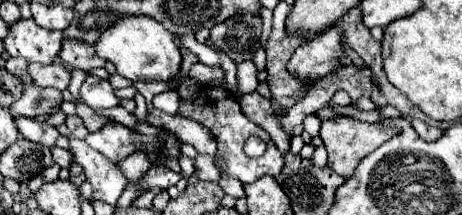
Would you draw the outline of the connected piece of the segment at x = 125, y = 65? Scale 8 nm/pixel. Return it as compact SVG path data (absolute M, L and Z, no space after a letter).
M127 17L117 21L113 27L101 33L95 43L95 51L101 59L107 59L115 65L121 77L129 81L169 81L177 77L181 67L181 53L175 43L175 35L165 31L161 23L149 17Z

